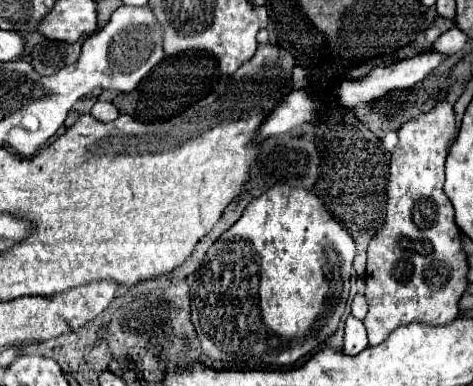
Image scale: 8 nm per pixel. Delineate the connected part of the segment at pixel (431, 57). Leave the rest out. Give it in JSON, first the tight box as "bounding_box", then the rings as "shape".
{"bounding_box":[335,50,449,110],"shape":[[[429,50],[429,52],[417,54],[417,56],[413,56],[413,58],[405,58],[405,60],[397,62],[397,64],[391,64],[391,66],[387,66],[387,68],[375,68],[375,70],[373,70],[369,76],[365,76],[365,78],[339,82],[337,88],[335,88],[335,90],[337,90],[337,92],[335,92],[335,100],[341,102],[341,106],[347,106],[347,108],[355,110],[355,106],[361,104],[361,102],[377,100],[377,98],[381,98],[383,94],[387,94],[387,92],[391,92],[391,90],[397,90],[397,88],[411,88],[411,86],[415,86],[417,82],[421,82],[421,80],[425,80],[427,76],[431,76],[447,58],[449,58],[447,54]]]}

